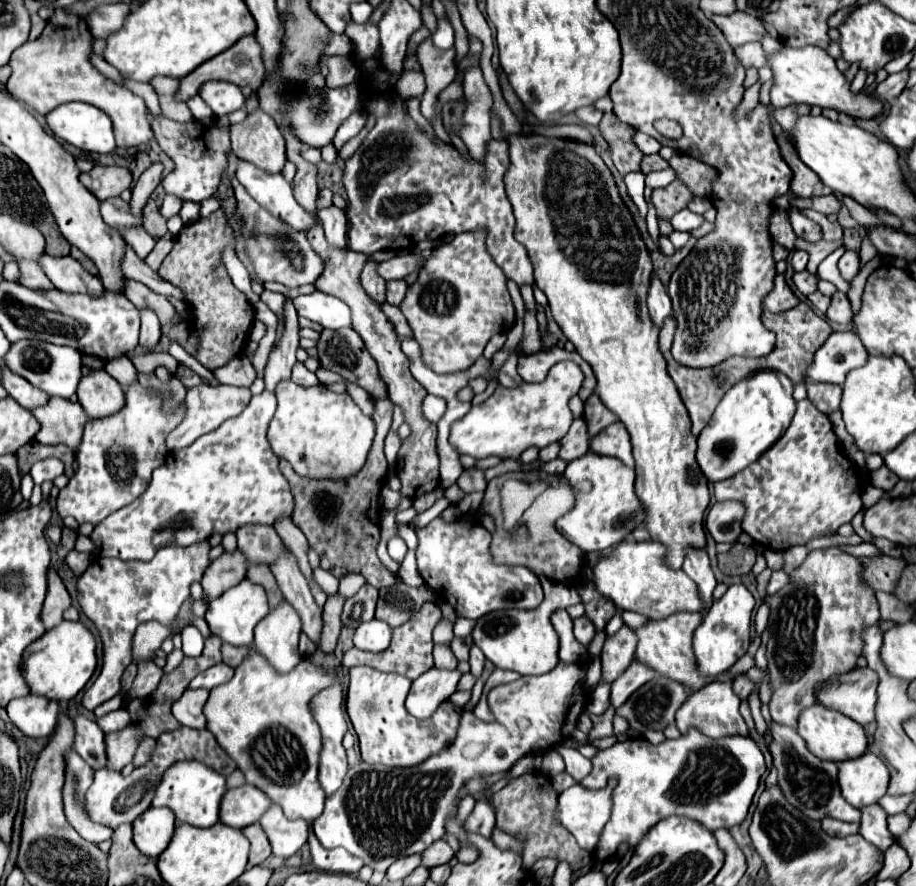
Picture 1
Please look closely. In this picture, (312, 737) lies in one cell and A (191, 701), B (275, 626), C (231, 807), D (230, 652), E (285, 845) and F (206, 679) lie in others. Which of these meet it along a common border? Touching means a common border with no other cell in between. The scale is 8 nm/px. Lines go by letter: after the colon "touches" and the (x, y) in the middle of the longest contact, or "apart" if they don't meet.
A: touches (204, 707)
B: touches (272, 665)
C: touches (262, 792)
D: touches (244, 658)
E: touches (294, 819)
F: touches (223, 682)

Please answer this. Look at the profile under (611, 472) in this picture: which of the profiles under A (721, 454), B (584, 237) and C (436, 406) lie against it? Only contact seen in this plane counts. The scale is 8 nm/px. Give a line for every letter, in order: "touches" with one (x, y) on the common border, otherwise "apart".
A: apart
B: touches (638, 497)
C: apart

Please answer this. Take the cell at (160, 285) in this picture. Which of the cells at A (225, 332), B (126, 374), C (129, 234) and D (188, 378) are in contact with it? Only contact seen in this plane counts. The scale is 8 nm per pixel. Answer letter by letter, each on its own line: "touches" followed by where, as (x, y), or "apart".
A: touches (172, 284)
B: apart
C: touches (134, 251)
D: apart

